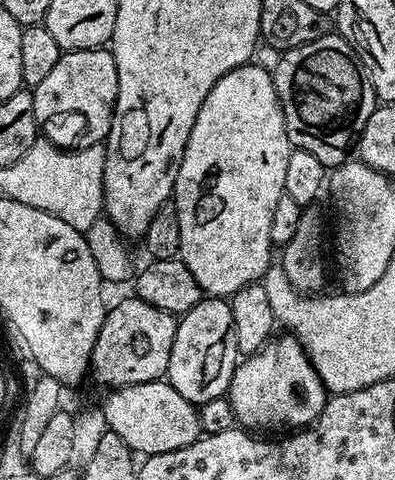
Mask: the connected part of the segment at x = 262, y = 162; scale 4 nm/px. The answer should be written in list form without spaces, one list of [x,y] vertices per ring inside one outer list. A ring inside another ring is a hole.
[[[249,64],[226,72],[226,76],[210,88],[210,96],[202,100],[198,120],[194,120],[194,128],[190,128],[190,140],[178,168],[174,205],[180,229],[179,261],[190,268],[190,276],[198,280],[205,295],[230,296],[243,286],[260,282],[273,265],[270,220],[284,194],[286,164],[292,149],[272,74],[262,67]]]

